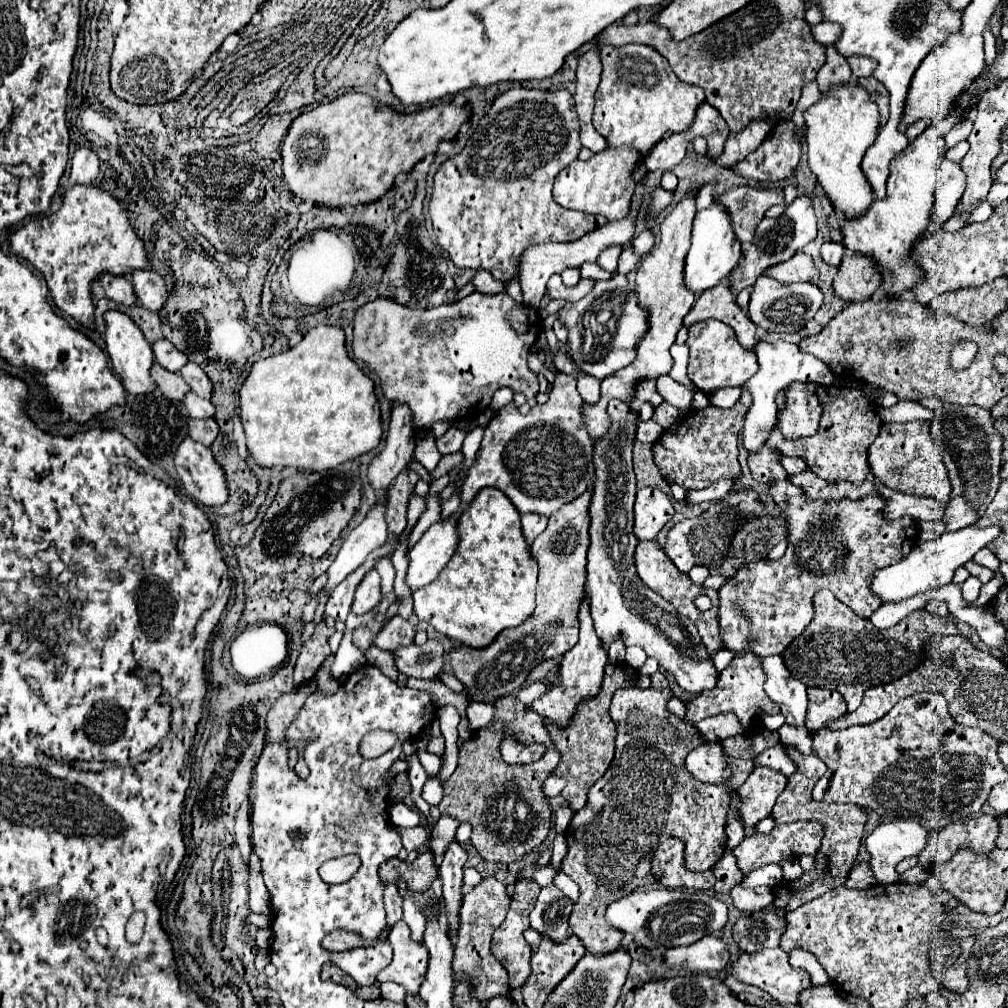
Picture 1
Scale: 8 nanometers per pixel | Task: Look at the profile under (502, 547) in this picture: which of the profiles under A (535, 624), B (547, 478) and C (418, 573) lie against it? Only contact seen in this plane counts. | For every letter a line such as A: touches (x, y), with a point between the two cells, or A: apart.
A: touches (524, 620)
B: touches (500, 491)
C: touches (447, 561)

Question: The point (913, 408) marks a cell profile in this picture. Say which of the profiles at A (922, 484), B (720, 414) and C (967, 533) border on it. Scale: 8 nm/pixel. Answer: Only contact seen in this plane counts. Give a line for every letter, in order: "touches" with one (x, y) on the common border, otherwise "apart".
A: touches (907, 421)
B: apart
C: apart

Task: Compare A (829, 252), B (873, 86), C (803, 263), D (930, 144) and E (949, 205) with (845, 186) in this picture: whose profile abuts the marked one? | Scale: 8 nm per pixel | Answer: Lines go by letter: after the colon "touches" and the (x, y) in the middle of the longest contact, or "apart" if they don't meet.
A: apart
B: touches (863, 87)
C: apart
D: touches (862, 212)
E: apart

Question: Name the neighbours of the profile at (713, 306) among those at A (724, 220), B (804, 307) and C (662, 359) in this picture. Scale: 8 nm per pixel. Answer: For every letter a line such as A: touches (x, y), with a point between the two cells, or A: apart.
A: touches (712, 287)
B: touches (751, 319)
C: touches (683, 318)

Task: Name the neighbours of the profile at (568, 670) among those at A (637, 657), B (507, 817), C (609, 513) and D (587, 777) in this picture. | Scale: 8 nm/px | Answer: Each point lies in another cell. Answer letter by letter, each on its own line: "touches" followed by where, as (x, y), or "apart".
A: apart
B: touches (535, 712)
C: touches (593, 622)
D: touches (578, 703)

